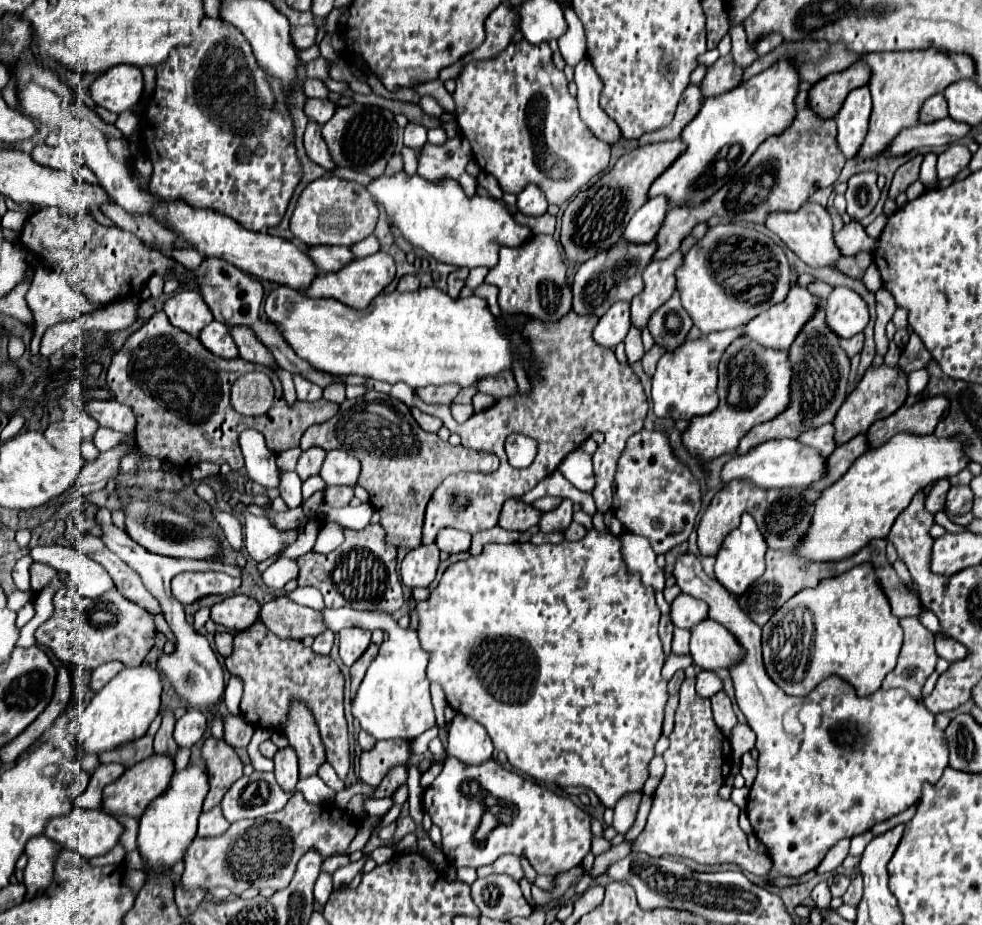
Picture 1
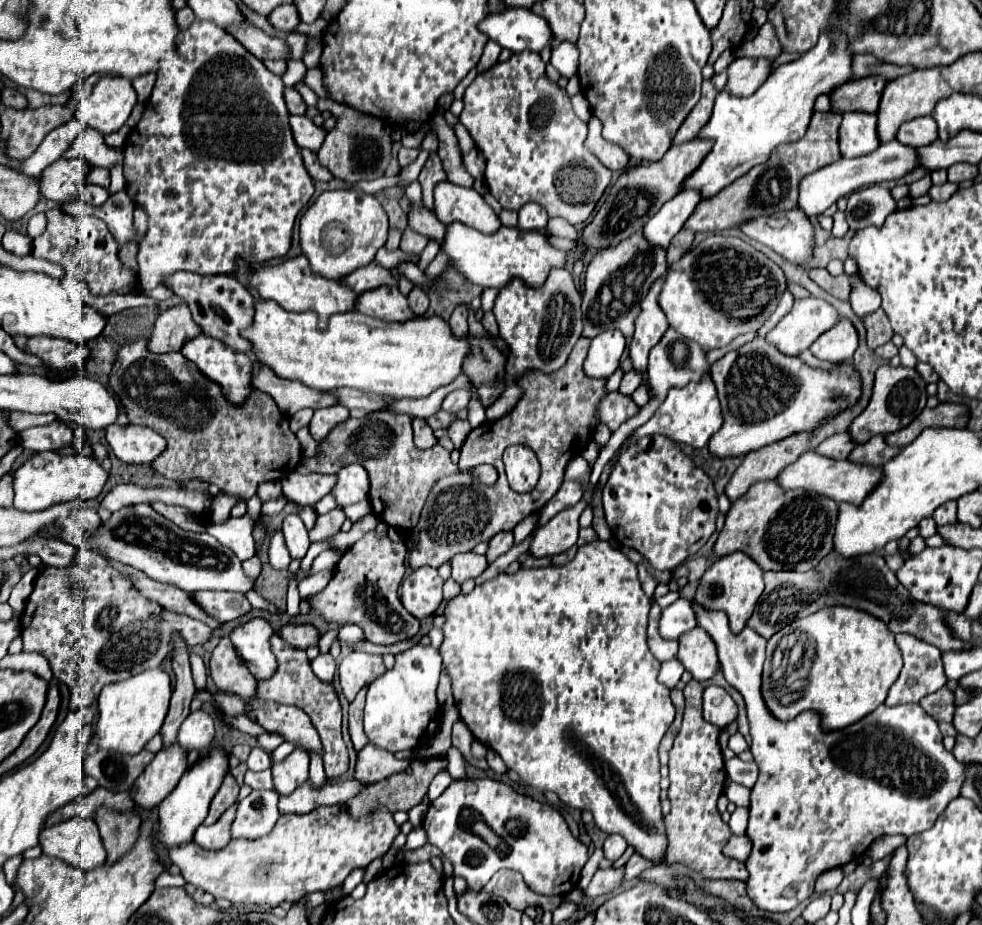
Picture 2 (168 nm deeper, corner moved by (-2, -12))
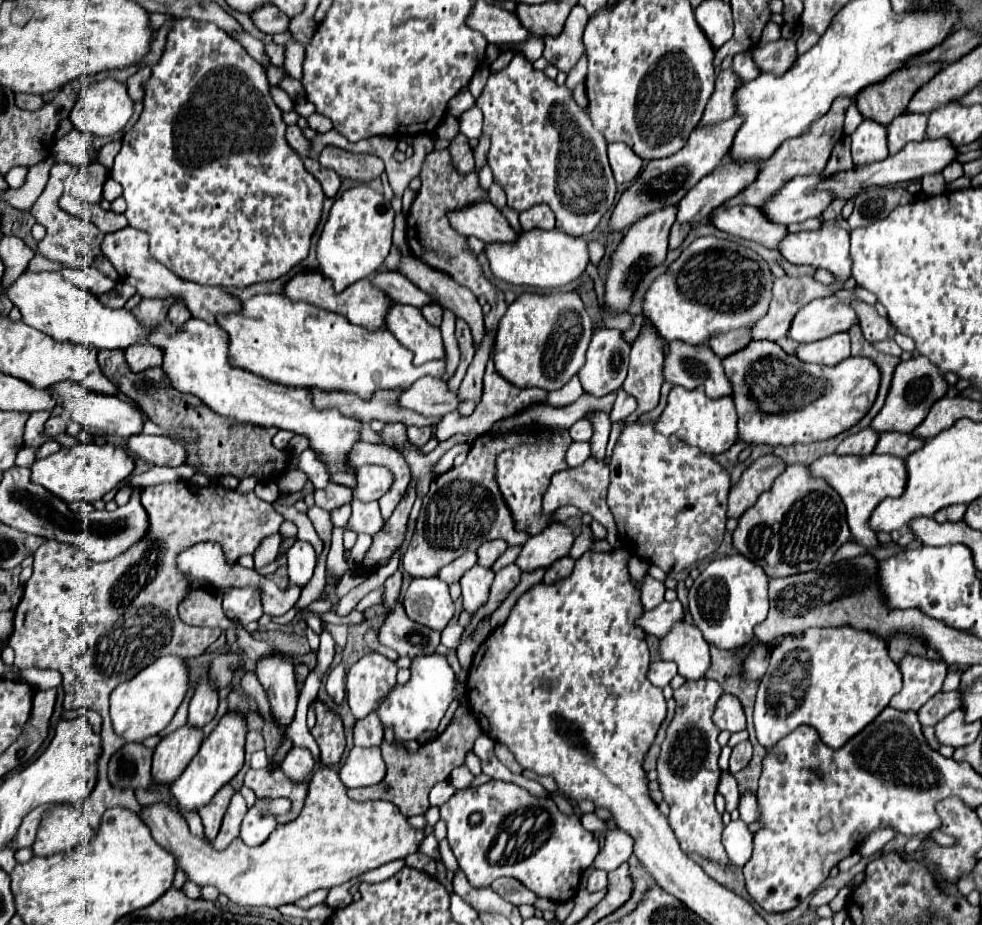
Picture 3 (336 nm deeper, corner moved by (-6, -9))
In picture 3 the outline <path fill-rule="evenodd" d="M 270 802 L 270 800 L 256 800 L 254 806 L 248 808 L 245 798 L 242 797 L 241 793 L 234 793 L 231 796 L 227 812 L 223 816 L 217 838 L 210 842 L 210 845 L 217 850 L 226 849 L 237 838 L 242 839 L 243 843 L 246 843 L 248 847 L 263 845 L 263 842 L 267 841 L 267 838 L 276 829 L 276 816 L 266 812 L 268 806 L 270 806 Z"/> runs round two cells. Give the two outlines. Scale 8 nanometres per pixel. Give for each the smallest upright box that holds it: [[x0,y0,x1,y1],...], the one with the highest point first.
[[210,793,248,850],[240,800,276,847]]

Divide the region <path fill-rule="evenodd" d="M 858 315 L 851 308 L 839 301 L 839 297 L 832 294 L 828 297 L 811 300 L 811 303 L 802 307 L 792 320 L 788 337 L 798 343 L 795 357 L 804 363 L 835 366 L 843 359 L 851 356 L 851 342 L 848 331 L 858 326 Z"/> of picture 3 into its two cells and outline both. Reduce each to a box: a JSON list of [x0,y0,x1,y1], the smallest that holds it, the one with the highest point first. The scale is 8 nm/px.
[[788,294,858,344],[794,332,851,366]]

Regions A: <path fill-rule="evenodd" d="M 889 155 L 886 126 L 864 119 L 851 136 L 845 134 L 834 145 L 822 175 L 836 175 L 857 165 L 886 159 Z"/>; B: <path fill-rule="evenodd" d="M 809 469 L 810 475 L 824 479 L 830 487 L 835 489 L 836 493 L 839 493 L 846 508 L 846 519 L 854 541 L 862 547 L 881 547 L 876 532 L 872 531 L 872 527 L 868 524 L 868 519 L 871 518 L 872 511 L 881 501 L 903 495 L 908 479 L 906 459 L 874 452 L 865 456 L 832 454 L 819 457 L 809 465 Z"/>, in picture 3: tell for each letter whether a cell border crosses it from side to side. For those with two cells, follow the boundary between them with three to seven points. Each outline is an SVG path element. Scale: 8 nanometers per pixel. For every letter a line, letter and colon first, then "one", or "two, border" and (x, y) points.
A: two, border (850, 136), (851, 159), (855, 165)
B: one

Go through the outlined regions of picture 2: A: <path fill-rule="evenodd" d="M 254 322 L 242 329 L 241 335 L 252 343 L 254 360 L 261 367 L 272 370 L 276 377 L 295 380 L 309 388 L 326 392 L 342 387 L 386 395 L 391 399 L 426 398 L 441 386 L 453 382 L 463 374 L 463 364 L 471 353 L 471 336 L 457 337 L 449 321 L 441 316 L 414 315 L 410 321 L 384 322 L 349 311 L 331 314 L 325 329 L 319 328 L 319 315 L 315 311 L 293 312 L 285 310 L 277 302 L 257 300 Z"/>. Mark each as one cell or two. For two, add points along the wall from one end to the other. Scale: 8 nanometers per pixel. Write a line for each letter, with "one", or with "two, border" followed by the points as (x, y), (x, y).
A: one

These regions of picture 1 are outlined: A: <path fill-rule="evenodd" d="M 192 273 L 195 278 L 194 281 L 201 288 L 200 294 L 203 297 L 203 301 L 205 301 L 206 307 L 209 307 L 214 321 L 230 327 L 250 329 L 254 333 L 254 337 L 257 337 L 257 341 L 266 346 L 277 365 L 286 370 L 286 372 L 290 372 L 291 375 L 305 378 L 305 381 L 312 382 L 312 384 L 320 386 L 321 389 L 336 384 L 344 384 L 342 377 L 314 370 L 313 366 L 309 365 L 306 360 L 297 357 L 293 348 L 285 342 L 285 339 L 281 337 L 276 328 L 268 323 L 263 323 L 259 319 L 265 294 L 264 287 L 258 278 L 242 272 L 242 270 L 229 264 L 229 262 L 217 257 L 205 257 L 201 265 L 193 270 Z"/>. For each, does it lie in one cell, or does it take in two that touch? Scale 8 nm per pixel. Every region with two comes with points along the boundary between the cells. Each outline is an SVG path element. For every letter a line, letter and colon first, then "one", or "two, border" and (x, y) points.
A: one

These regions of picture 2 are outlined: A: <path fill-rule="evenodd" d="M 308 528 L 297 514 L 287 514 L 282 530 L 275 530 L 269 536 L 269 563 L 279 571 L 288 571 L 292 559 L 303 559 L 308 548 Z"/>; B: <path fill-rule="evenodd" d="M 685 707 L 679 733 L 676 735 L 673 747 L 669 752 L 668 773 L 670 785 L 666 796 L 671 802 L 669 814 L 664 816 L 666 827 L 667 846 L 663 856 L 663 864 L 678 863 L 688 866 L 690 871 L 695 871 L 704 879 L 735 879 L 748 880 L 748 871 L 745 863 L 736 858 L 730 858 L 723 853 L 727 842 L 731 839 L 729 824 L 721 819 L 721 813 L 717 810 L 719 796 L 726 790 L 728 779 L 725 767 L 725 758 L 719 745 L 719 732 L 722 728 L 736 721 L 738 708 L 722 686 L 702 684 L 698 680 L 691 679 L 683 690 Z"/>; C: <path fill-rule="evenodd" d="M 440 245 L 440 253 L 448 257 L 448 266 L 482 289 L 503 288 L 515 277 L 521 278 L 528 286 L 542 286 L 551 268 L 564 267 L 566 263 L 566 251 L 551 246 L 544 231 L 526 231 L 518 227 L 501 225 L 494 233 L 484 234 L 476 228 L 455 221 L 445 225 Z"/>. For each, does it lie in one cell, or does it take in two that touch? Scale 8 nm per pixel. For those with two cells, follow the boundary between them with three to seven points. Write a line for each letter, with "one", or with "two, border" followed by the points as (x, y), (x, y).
A: two, border (282, 530), (283, 540), (292, 558)
B: two, border (705, 684), (701, 694), (701, 714), (707, 721), (721, 729)
C: one

